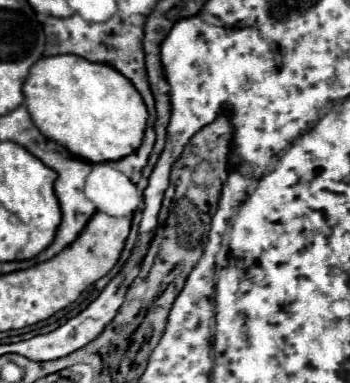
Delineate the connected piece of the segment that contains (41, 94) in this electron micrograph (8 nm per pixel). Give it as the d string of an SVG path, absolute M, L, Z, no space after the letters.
M79 55L41 57L23 85L25 107L39 131L71 155L89 163L117 161L143 141L147 107L135 85L105 63L91 63Z

